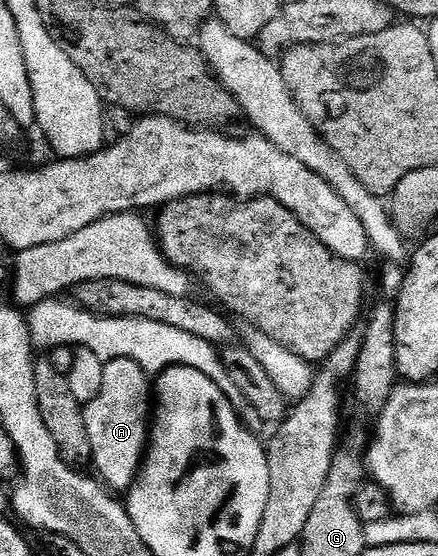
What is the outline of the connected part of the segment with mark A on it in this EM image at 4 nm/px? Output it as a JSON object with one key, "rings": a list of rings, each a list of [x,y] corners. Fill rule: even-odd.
{"rings":[[[108,359],[103,364],[101,389],[93,401],[85,404],[83,409],[85,429],[89,429],[89,445],[91,446],[91,463],[96,467],[98,478],[112,492],[126,493],[135,484],[142,467],[149,442],[149,424],[153,419],[153,383],[146,371],[132,359]]]}

